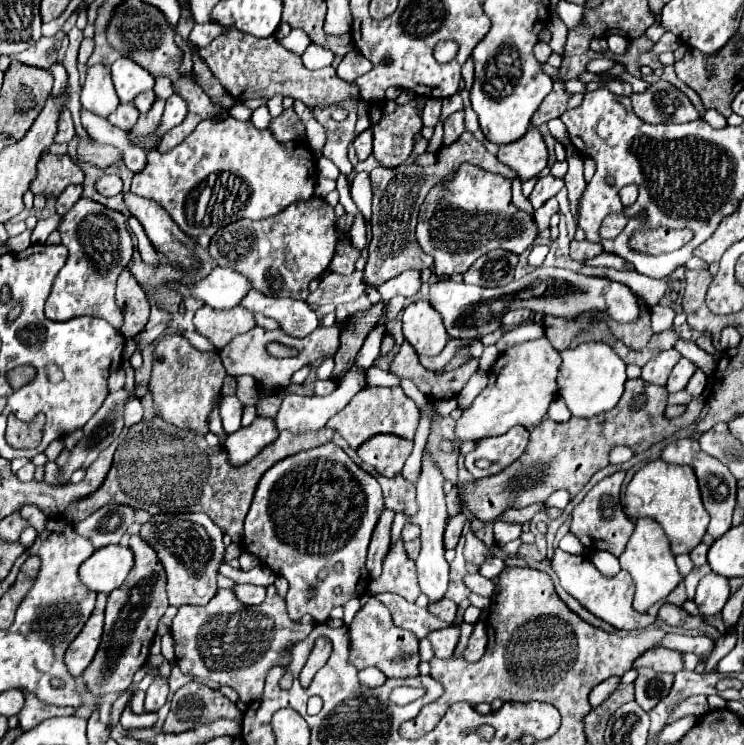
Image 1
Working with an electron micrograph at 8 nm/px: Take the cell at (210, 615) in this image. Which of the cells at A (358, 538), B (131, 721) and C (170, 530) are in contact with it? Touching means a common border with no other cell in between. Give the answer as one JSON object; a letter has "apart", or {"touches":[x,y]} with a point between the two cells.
{"A":{"touches":[295,620]},"B":"apart","C":{"touches":[191,604]}}

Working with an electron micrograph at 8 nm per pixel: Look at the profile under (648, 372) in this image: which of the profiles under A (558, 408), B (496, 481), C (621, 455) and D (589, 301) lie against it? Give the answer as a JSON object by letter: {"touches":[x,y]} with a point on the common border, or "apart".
{"A":"apart","B":{"touches":[652,383]},"C":"apart","D":"apart"}

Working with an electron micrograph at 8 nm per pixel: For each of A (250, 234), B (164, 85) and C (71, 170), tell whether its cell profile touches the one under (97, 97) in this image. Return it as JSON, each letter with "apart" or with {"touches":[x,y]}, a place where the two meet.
{"A":"apart","B":"apart","C":"apart"}

